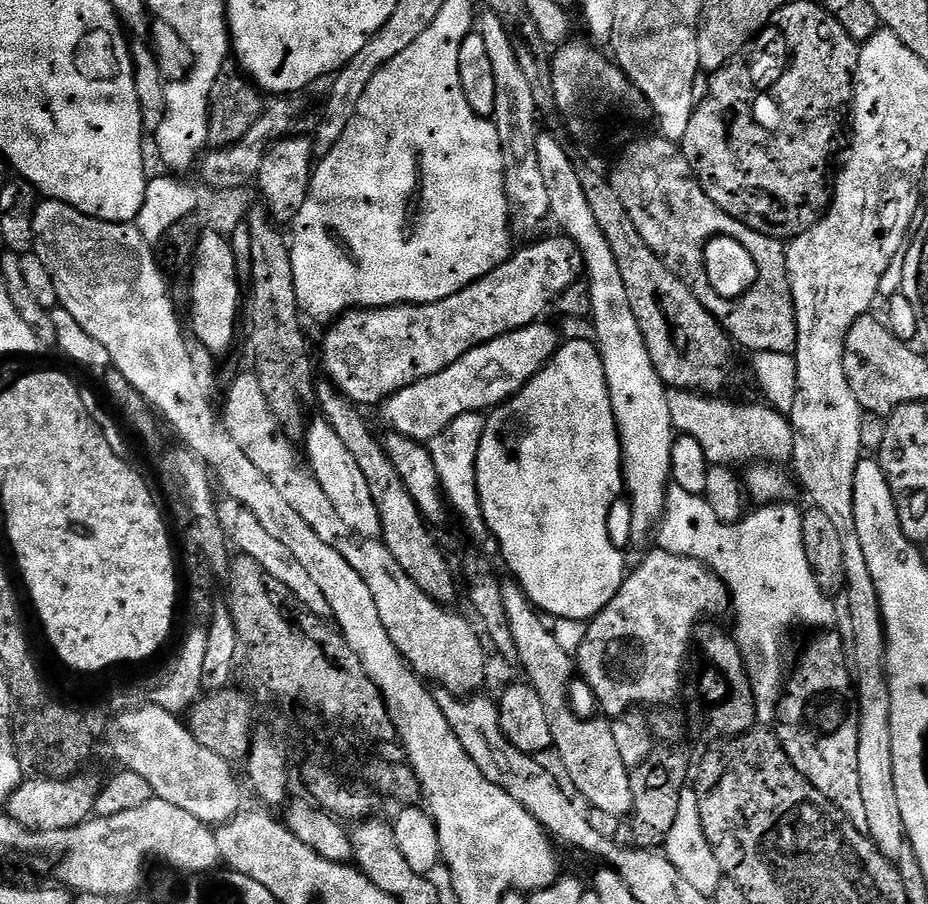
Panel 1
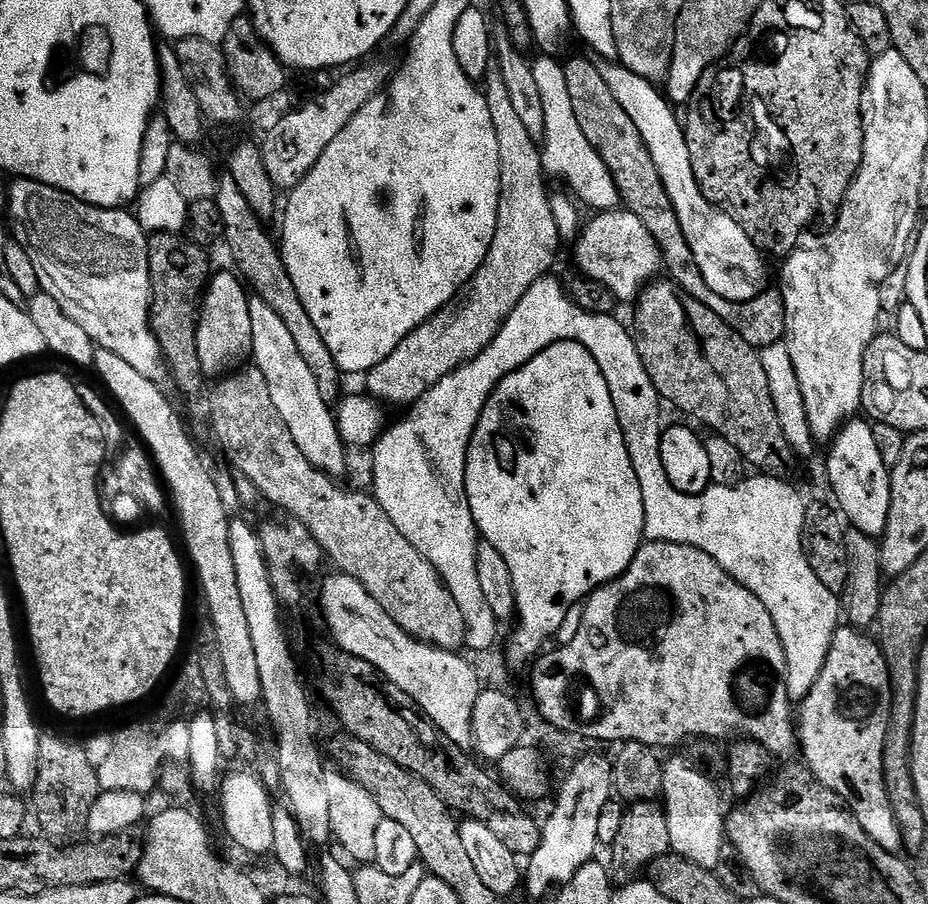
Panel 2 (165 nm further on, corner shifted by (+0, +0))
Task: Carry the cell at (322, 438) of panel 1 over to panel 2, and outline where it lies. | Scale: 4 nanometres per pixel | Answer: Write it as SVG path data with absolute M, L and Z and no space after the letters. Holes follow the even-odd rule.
M249 299L251 329L253 331L251 359L258 370L262 370L262 378L266 378L266 386L270 386L270 399L274 402L274 410L286 422L286 430L298 442L298 450L306 454L306 458L319 472L333 478L348 468L346 445L340 437L337 418L329 401L322 398L318 390L318 382L314 382L314 374L306 367L302 354L298 354L298 346L290 330L286 330L282 318L266 306L260 299Z

